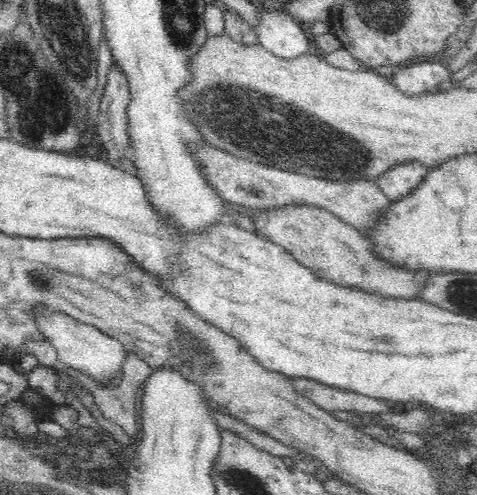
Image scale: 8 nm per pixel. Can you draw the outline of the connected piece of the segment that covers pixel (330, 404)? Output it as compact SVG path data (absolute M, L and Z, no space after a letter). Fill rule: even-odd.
M302 377L292 379L293 387L314 404L330 413L334 410L348 412L354 410L362 413L392 412L382 400L367 397L355 392L318 383Z

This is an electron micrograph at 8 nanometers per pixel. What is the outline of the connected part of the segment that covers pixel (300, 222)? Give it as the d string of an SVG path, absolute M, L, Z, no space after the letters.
M282 206L257 209L253 218L256 232L290 251L292 257L311 268L321 279L338 287L358 289L396 300L418 299L432 273L392 265L374 253L374 243L359 230L342 222L329 210L317 206Z

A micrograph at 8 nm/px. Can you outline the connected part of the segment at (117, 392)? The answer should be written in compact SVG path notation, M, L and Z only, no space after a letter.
M128 352L126 360L124 360L124 364L122 364L121 378L118 380L117 384L110 385L96 383L93 378L90 378L90 376L86 376L86 374L82 374L82 372L72 370L70 366L66 366L66 364L59 359L50 368L54 370L62 370L64 373L76 378L77 382L82 384L83 387L92 394L94 404L96 404L96 408L100 410L104 418L108 418L108 420L112 420L112 422L119 424L133 441L138 441L138 438L141 435L141 428L136 425L136 392L138 392L140 384L145 382L149 377L149 374L152 372L151 366L145 360L142 360L142 358Z

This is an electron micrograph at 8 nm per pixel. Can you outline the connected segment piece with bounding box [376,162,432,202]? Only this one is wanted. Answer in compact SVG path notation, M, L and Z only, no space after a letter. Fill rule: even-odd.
M404 162L378 176L376 181L391 202L396 202L406 198L422 182L430 169L432 168L419 162Z

